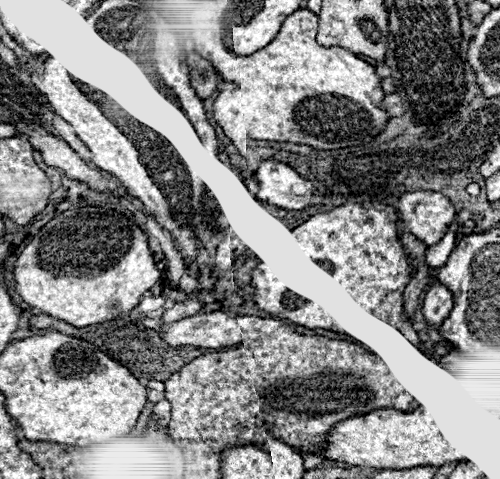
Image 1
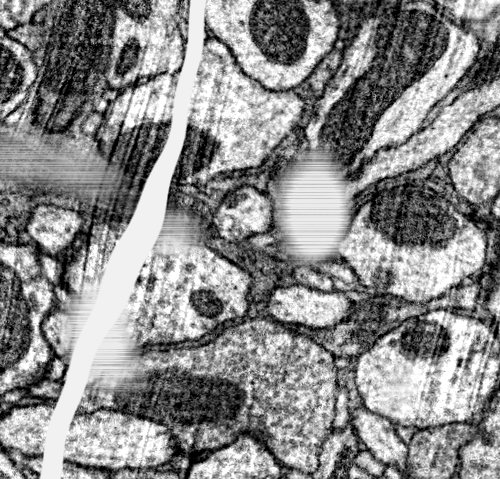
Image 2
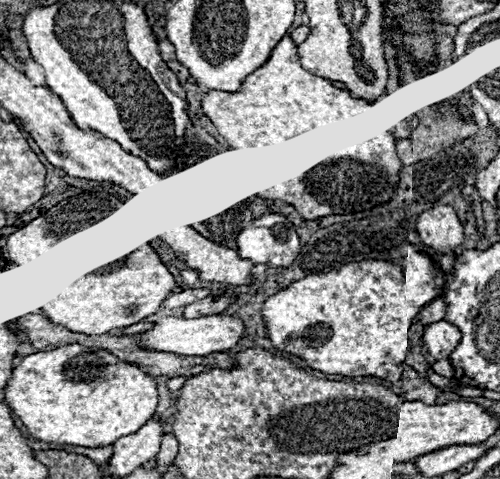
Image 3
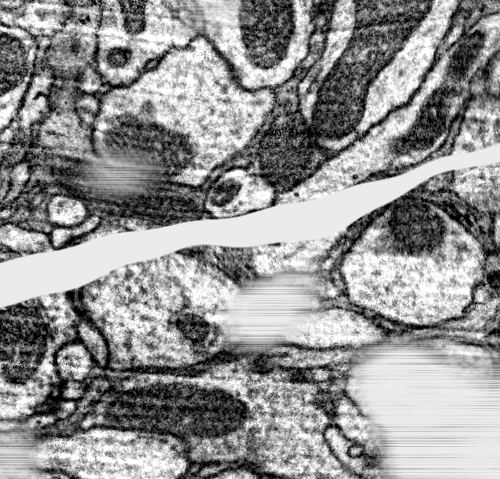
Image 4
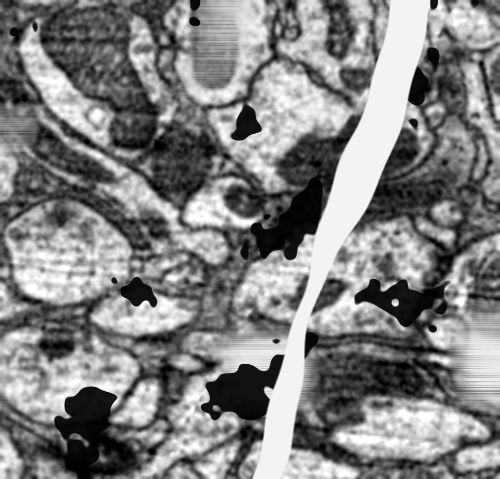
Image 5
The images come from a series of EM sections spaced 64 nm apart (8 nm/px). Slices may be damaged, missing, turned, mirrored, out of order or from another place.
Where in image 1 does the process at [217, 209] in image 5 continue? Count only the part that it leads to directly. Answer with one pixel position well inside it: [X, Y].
[280, 186]

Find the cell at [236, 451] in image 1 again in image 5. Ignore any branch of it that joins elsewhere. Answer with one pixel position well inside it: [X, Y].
[307, 478]

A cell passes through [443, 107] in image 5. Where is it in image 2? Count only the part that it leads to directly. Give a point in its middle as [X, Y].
[94, 121]

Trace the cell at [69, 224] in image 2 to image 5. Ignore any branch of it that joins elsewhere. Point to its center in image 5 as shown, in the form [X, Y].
[447, 213]

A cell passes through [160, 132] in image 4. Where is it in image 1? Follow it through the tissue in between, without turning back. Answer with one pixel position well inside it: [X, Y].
[296, 92]

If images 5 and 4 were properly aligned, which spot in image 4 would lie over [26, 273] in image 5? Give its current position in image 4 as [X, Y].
[456, 294]

